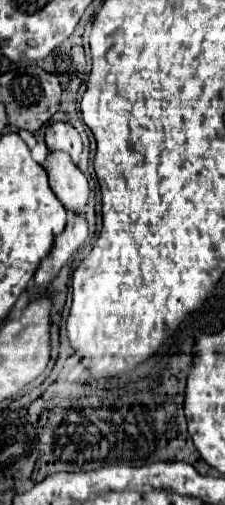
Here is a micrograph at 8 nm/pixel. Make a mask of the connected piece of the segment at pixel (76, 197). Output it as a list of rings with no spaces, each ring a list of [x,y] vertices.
[[[48,154],[44,170],[48,172],[50,188],[62,206],[72,214],[84,214],[90,186],[78,166],[74,166],[66,154]]]

